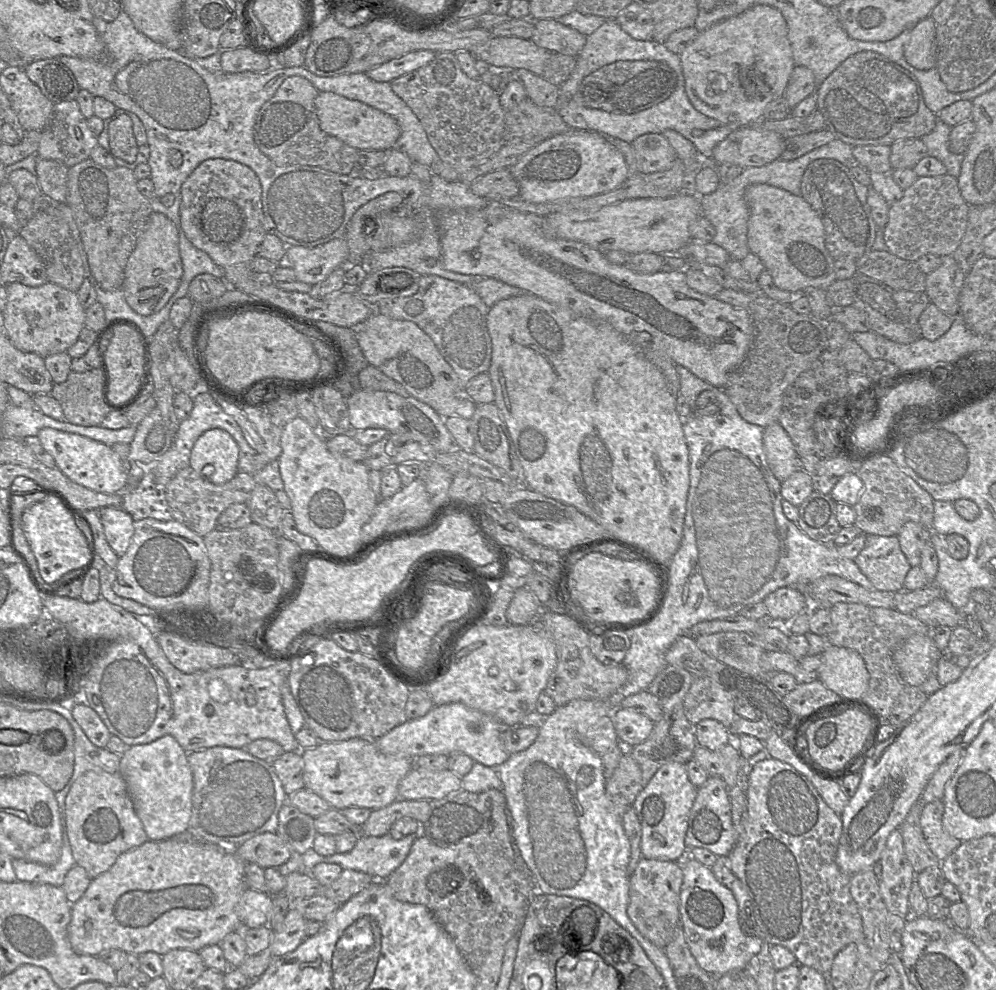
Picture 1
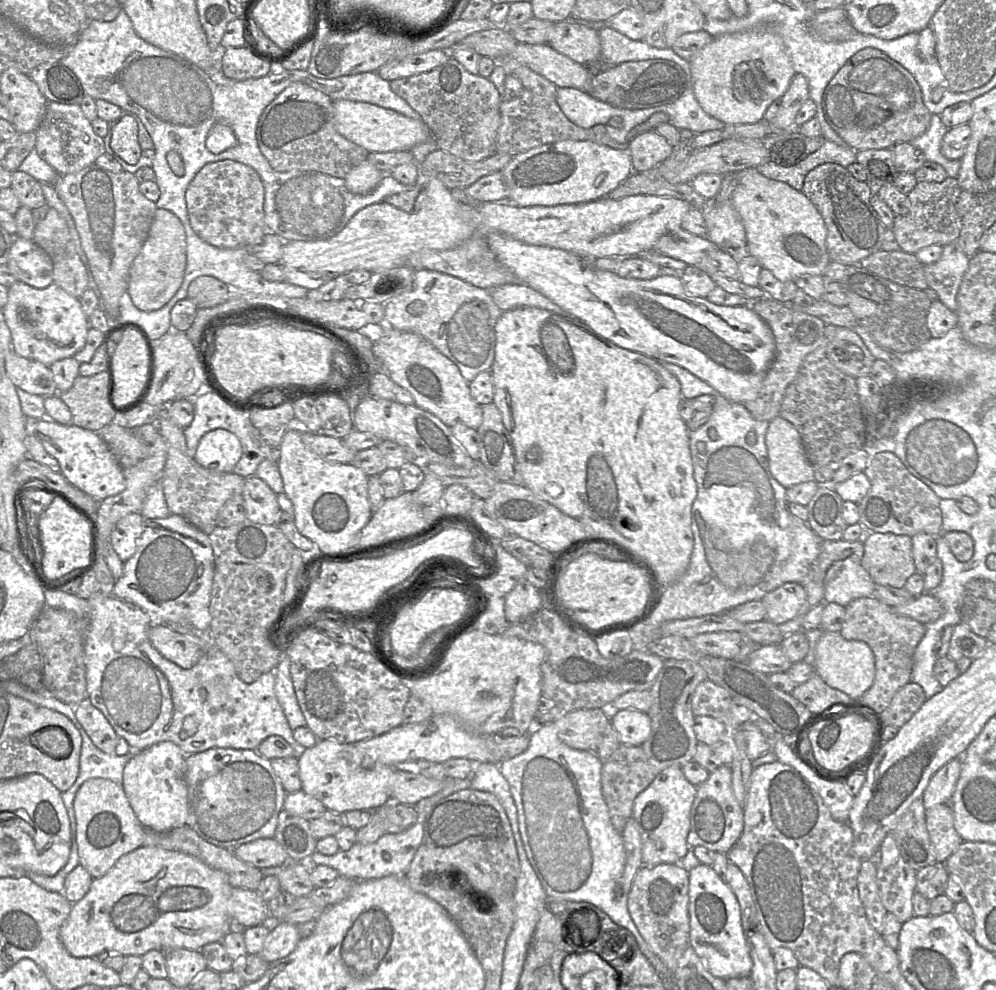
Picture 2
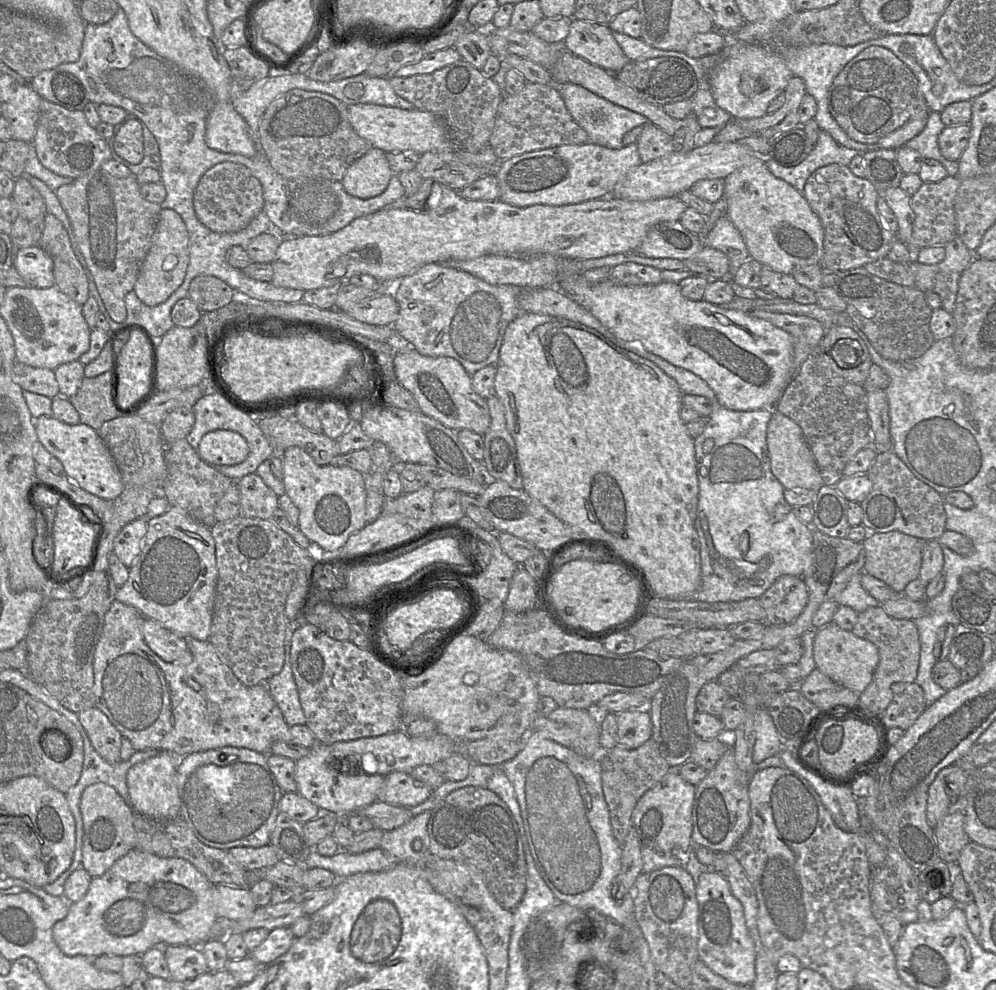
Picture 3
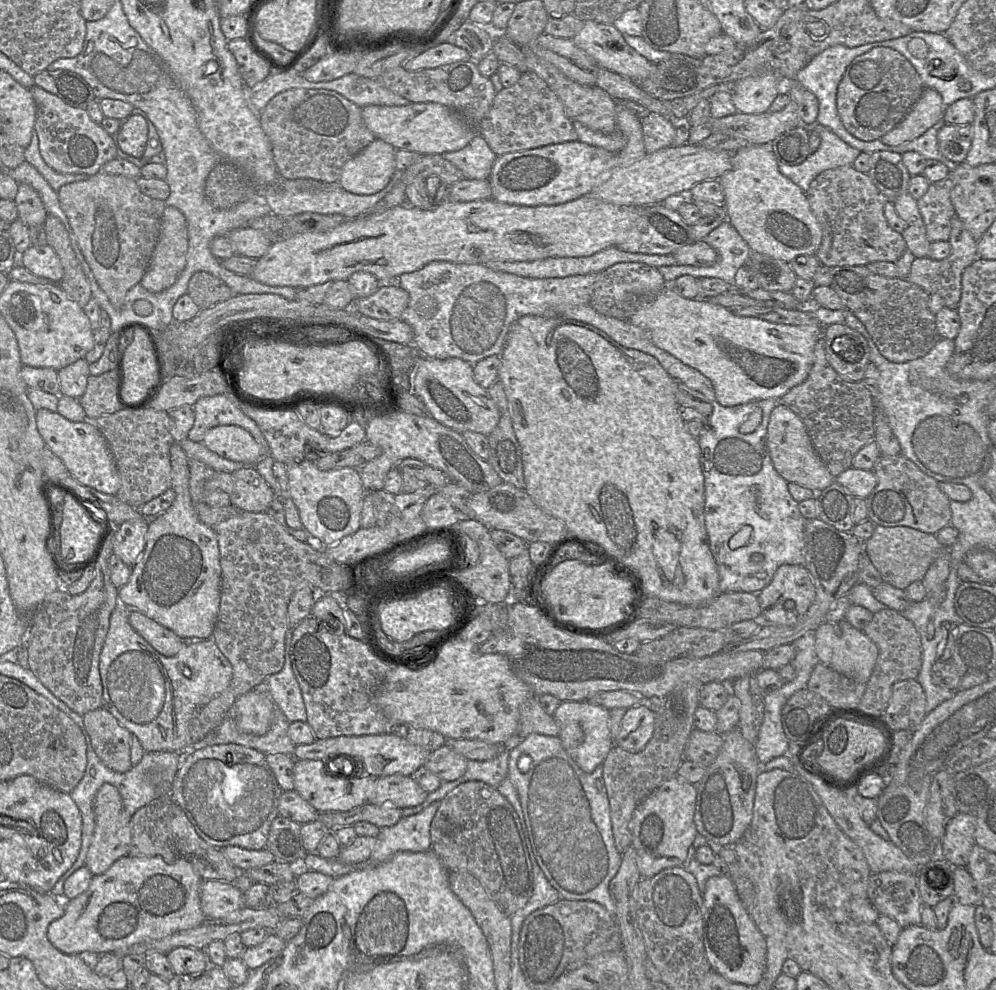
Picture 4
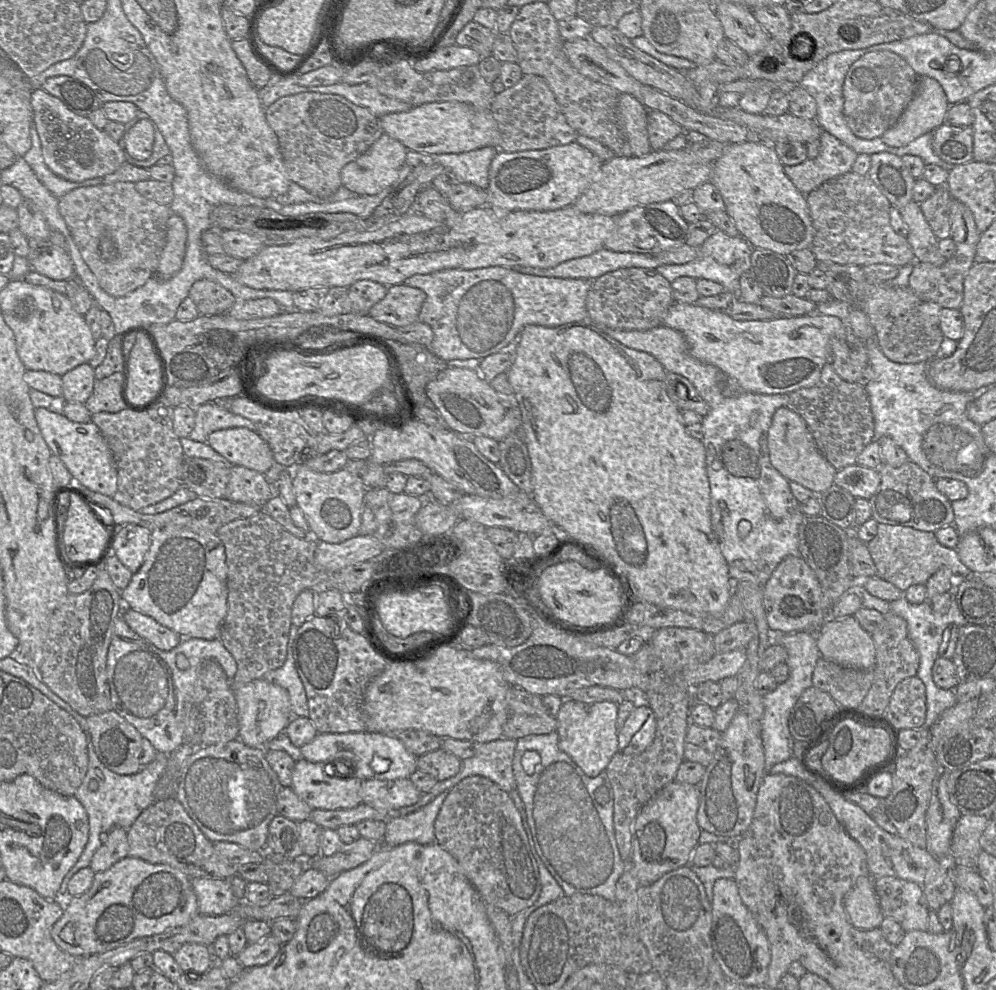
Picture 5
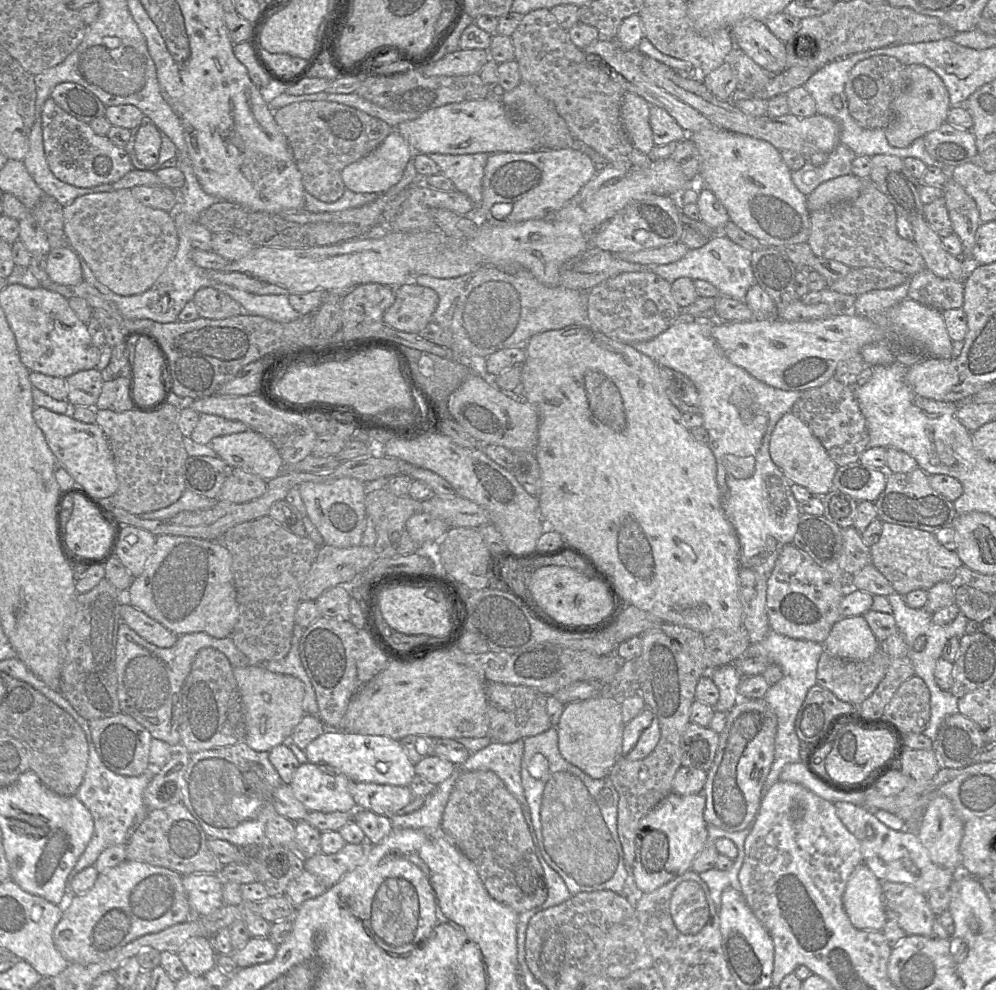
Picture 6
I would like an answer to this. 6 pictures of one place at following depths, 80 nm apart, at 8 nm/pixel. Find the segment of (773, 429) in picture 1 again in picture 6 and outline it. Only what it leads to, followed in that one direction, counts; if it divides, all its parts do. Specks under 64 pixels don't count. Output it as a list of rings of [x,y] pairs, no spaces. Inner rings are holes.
[[[792,411],[784,414],[776,423],[770,438],[769,452],[771,459],[786,478],[790,482],[805,487],[813,496],[826,495],[833,488],[837,464],[811,429]]]

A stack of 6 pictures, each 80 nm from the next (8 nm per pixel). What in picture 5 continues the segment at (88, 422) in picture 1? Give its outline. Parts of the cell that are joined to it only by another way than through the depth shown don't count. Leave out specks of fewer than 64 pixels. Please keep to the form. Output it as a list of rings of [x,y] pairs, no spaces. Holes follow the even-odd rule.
[[[120,372],[95,380],[93,392],[84,403],[93,415],[98,412],[117,413],[127,408],[123,397],[124,376]]]

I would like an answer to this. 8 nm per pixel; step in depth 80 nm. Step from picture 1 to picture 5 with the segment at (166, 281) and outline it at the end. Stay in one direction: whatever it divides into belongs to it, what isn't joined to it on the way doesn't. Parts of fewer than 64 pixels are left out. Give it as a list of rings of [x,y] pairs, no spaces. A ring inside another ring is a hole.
[[[173,213],[167,225],[166,244],[155,273],[155,277],[160,281],[170,279],[181,269],[186,251],[187,228],[184,220]]]

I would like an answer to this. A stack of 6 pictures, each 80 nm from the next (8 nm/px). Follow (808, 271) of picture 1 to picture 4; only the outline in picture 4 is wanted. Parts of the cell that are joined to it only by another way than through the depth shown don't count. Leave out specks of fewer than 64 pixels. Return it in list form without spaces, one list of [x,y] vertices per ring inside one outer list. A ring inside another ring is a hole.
[[[747,144],[732,155],[732,167],[719,181],[724,192],[727,220],[746,241],[752,253],[790,262],[800,255],[815,255],[822,241],[822,229],[813,214],[806,193],[778,168],[768,146]]]

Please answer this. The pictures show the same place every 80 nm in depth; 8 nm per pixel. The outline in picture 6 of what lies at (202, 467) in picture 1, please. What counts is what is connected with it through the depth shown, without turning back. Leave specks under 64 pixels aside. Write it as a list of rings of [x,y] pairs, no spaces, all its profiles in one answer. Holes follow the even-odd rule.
[[[252,429],[214,437],[209,445],[231,468],[240,468],[265,481],[284,470],[284,461],[273,442]]]

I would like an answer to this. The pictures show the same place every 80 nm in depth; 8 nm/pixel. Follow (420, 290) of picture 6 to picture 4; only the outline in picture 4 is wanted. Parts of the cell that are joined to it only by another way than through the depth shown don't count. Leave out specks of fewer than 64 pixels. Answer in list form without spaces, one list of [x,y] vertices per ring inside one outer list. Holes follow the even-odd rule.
[[[398,286],[380,287],[374,294],[353,301],[358,313],[379,320],[398,320],[409,302],[409,293]]]

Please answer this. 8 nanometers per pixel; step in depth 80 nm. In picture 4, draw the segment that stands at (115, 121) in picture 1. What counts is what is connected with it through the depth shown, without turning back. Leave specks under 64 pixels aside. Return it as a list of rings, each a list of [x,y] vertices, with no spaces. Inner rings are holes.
[[[132,112],[126,119],[121,120],[120,128],[114,138],[117,149],[135,158],[142,157],[148,139],[148,126],[145,119]]]

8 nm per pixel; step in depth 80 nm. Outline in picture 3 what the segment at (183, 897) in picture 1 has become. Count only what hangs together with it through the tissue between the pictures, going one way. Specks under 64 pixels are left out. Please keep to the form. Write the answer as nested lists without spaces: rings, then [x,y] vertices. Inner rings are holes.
[[[137,849],[119,858],[101,876],[91,879],[87,893],[70,905],[66,917],[53,926],[53,938],[67,956],[96,958],[103,954],[142,955],[152,947],[187,945],[201,947],[210,940],[210,929],[217,919],[213,886],[188,860],[159,857]]]

